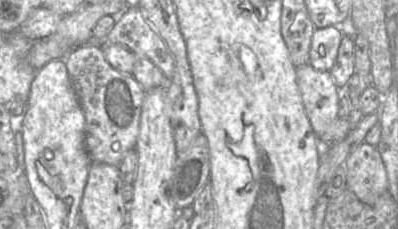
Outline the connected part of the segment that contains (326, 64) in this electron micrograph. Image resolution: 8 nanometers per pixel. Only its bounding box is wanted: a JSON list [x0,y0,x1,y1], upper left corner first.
[309,26,343,71]

